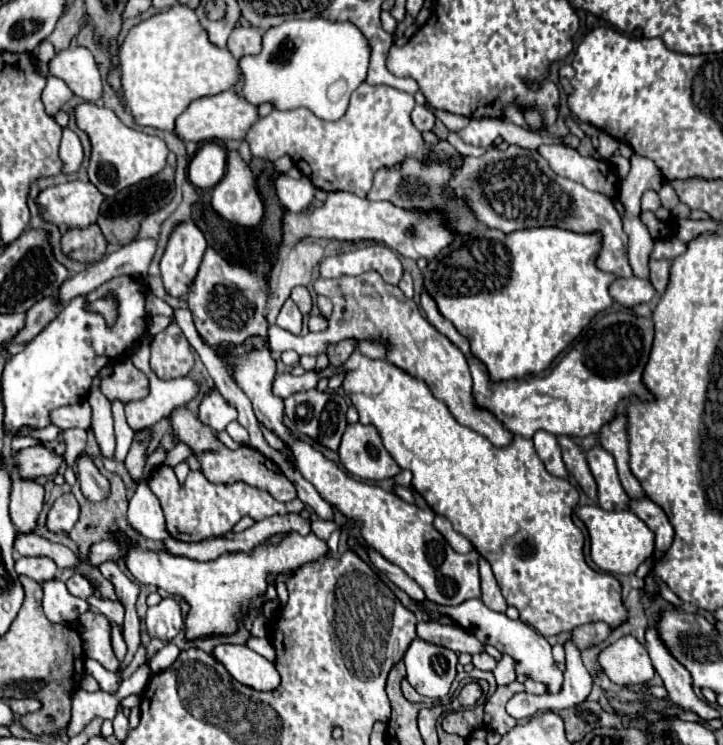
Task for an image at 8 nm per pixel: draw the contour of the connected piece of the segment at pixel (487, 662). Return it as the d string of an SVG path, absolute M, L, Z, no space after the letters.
M486 652L473 655L472 663L479 670L495 670L495 666L497 666L497 660Z

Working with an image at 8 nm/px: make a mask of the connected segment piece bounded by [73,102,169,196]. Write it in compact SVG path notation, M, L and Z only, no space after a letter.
M81 102L75 106L75 122L89 136L91 142L91 160L89 160L89 182L105 196L115 196L119 190L133 186L145 178L155 176L163 170L167 158L167 146L161 138L143 134L139 130L127 128L113 110L101 108L91 102Z

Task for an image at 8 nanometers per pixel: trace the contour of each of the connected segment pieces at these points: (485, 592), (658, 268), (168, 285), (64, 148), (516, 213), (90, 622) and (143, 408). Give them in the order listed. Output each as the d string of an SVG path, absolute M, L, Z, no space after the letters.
M485 558L479 560L479 572L481 572L481 602L485 606L489 606L491 610L497 610L497 612L505 612L507 610L507 602L501 594L501 588L491 572L491 566Z
M651 260L649 268L651 268L651 284L653 284L657 296L661 296L669 284L671 264L667 260Z
M179 222L161 258L161 278L169 296L185 296L207 248L203 232L193 222Z
M69 128L63 130L63 140L61 140L61 150L59 150L59 158L63 162L61 174L75 174L83 162L83 148L81 142L77 138L75 132L71 132Z
M509 146L505 152L499 148L489 148L479 158L465 156L465 164L449 182L449 190L455 190L459 196L467 198L471 210L483 226L497 228L501 232L549 226L581 234L599 232L603 240L595 260L597 268L623 278L633 276L627 262L627 234L623 232L621 216L613 202L607 196L591 192L577 182L555 176L547 160L539 156L537 150Z
M93 610L81 614L79 620L85 626L85 630L81 634L83 648L85 648L85 656L97 660L105 670L117 672L119 666L121 666L121 662L115 658L113 648L111 648L111 640L109 640L109 620L103 614L93 612Z
M142 342L133 350L130 359L134 366L141 370L149 379L149 396L143 400L133 400L129 404L125 404L125 416L127 416L127 424L131 426L131 430L141 432L145 428L151 428L153 424L157 424L161 418L167 418L173 408L177 406L185 406L189 400L195 398L197 392L197 384L191 378L175 378L175 380L159 380L155 373L148 367L150 360L150 347L147 342Z

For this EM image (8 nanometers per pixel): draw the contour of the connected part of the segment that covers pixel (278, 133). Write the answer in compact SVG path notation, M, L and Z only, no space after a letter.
M363 82L351 94L349 108L341 120L325 122L307 108L285 112L273 110L249 128L247 142L255 158L277 160L287 154L293 164L325 192L347 190L353 194L367 194L377 168L395 166L405 156L427 158L427 144L409 118L413 106L413 94L391 86L371 86Z

